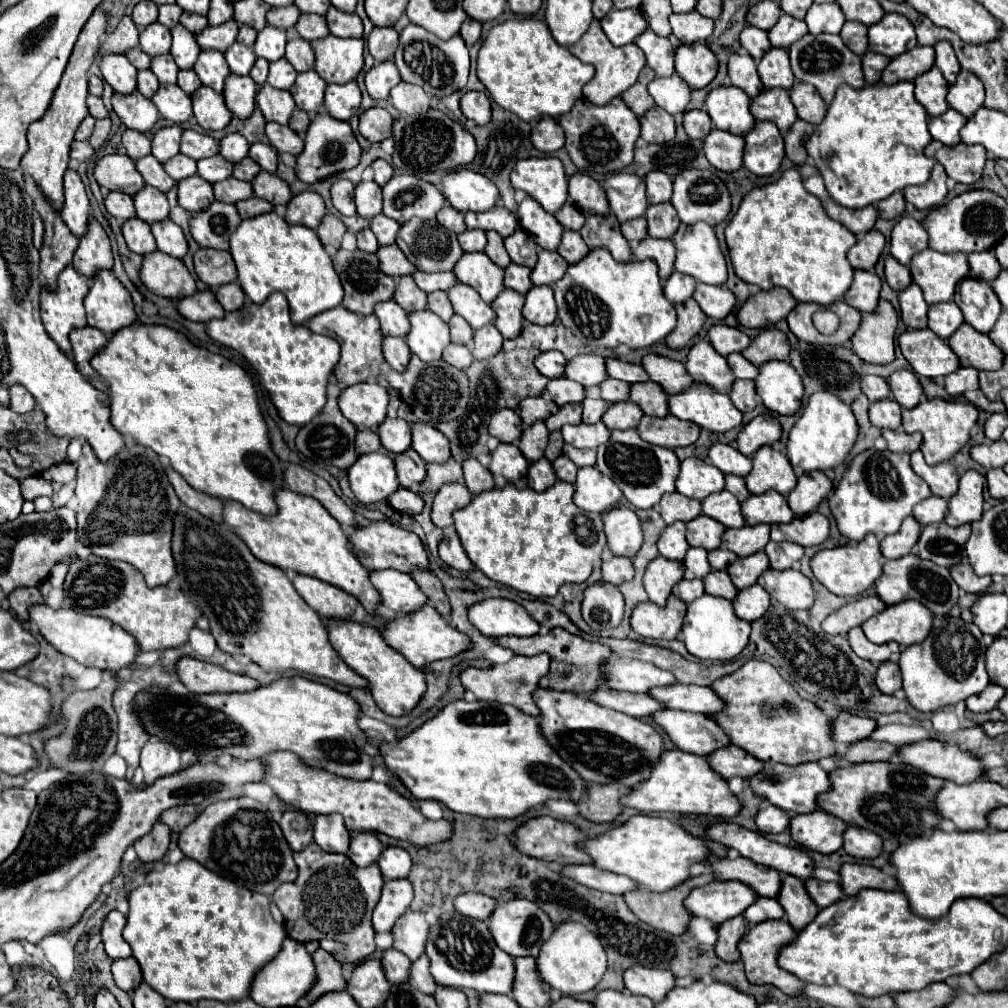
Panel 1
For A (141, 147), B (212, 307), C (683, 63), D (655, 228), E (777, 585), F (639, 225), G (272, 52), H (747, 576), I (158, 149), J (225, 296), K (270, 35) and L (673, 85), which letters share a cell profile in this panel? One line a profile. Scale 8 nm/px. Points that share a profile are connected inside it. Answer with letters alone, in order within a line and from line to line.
A
B
C
D
E
F
G K
H
I
J
L

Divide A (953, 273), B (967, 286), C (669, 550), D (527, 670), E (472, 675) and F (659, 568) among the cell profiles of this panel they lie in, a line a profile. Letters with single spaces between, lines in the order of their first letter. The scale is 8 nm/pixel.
A
B
C
D E
F

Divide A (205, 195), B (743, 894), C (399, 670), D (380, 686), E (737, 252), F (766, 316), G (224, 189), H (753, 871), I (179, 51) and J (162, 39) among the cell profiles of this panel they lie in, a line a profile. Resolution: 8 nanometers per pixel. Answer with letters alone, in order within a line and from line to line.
A
B
C D
E
F
G
H
I
J

